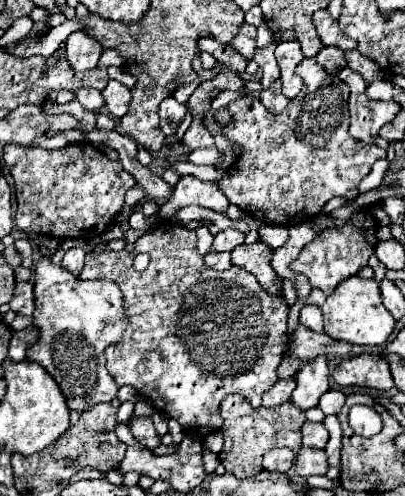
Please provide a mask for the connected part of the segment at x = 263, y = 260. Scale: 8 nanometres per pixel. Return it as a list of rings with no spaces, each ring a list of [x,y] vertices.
[[[257,241],[255,245],[235,247],[231,251],[231,263],[253,273],[257,281],[261,281],[261,287],[265,287],[271,295],[281,295],[281,283],[277,279],[277,273],[271,267],[271,255],[273,249]]]

